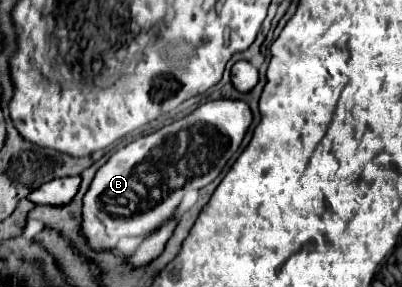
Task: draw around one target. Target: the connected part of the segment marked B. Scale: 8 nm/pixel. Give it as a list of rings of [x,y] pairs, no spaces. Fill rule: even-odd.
[[[241,99],[207,101],[191,115],[117,149],[95,173],[83,197],[81,233],[87,245],[93,251],[109,251],[123,237],[147,235],[163,225],[187,191],[209,185],[223,171],[251,121],[253,113]]]

